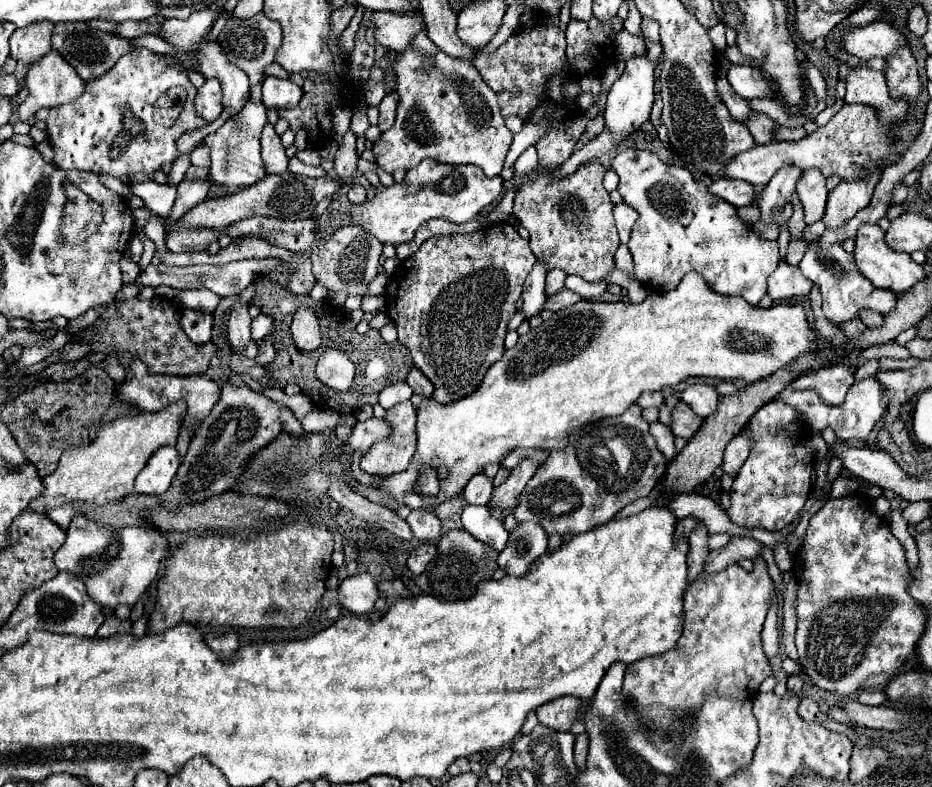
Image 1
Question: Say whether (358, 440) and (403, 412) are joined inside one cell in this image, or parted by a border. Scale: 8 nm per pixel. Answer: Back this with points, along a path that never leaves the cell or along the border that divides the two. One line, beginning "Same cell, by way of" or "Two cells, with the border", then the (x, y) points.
Two cells, with the border (362, 455), (366, 455), (367, 450), (376, 441), (385, 439), (391, 433), (390, 424), (383, 418)

